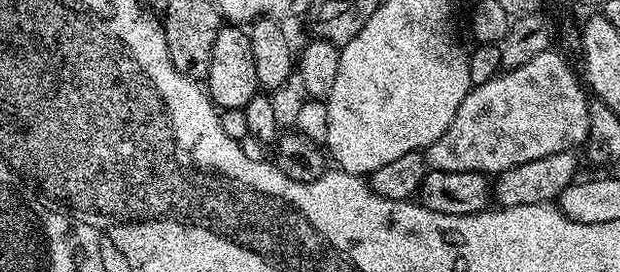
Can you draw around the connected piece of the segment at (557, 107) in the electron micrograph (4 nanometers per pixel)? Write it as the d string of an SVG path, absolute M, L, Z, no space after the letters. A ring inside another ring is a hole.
M549 50L540 53L524 66L516 66L488 82L473 85L464 102L460 102L460 110L456 110L456 118L452 118L448 130L444 130L444 134L440 134L440 138L436 138L436 142L424 150L427 165L433 170L499 174L533 159L577 149L577 144L585 141L589 134L590 100L587 89L580 83L579 73L577 76L566 65L565 58L557 56L555 52Z

